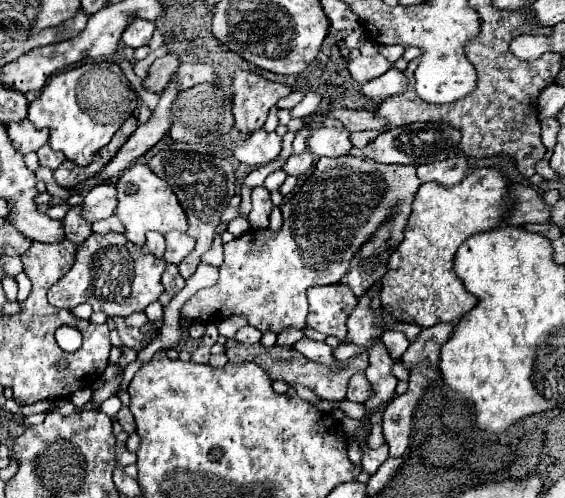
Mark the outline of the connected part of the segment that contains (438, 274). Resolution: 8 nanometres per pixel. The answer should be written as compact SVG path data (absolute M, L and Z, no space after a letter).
M494 168L468 172L466 178L450 188L436 182L422 184L412 202L412 214L404 228L402 244L390 254L388 272L382 278L382 308L394 320L418 324L420 328L438 322L456 322L470 312L478 298L470 294L462 280L452 272L456 248L470 236L492 230L508 212L508 180Z

